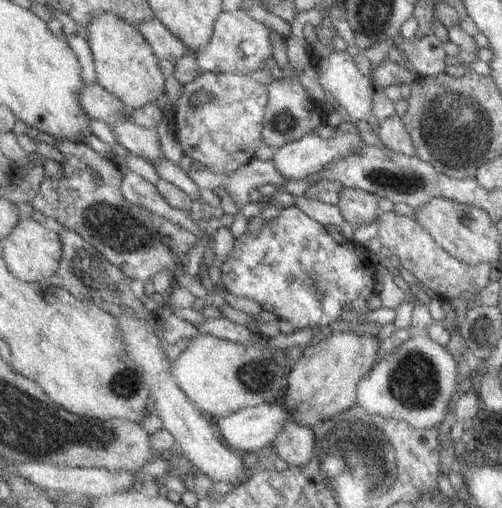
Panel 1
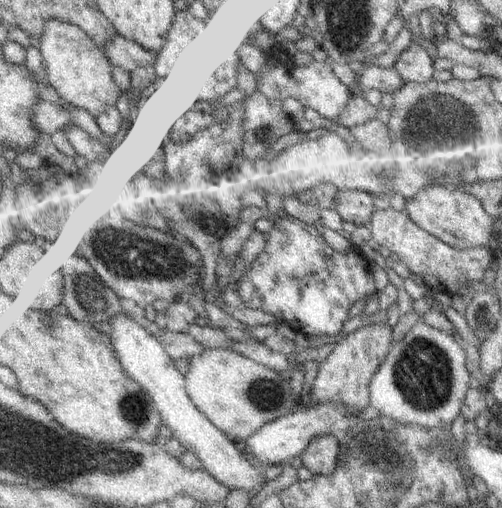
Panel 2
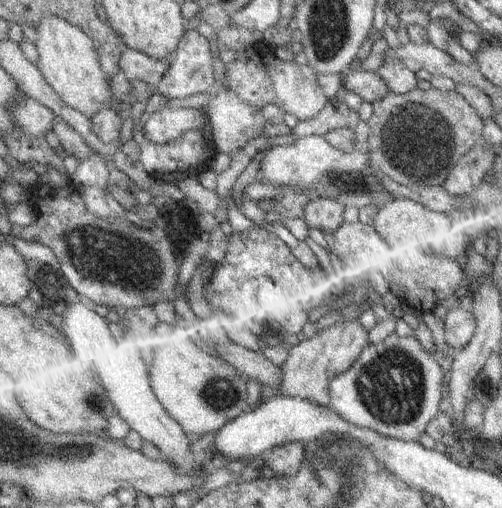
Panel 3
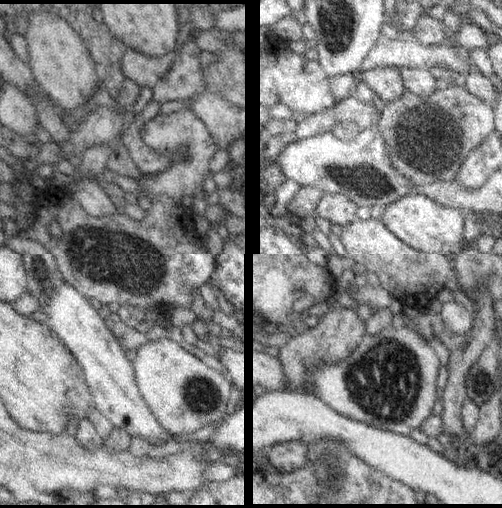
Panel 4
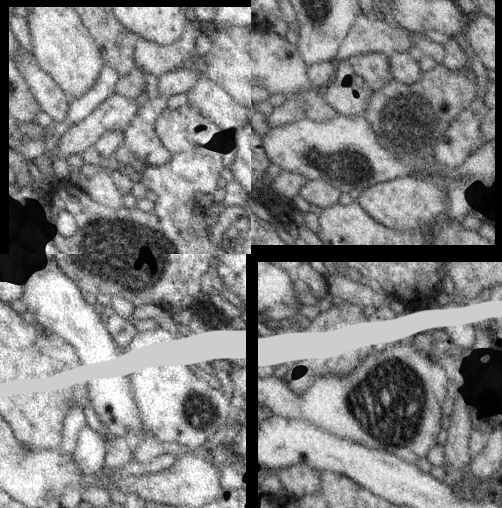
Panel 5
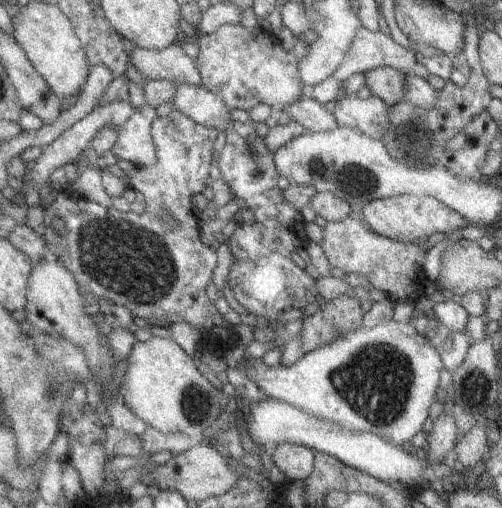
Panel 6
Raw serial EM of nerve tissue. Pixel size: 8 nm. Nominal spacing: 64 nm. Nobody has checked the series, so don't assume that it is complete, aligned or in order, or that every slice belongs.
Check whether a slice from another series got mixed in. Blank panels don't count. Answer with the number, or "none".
none

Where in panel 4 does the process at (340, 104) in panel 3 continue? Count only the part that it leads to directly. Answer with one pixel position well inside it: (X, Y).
(349, 110)

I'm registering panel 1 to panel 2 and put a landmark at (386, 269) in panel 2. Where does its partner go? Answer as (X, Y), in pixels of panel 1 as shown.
(383, 270)

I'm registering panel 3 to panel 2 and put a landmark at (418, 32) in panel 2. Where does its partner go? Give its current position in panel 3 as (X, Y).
(399, 38)

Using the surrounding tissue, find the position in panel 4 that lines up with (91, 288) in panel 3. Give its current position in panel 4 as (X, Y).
(89, 283)

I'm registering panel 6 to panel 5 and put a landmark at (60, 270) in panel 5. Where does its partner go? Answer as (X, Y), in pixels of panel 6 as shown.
(67, 279)

